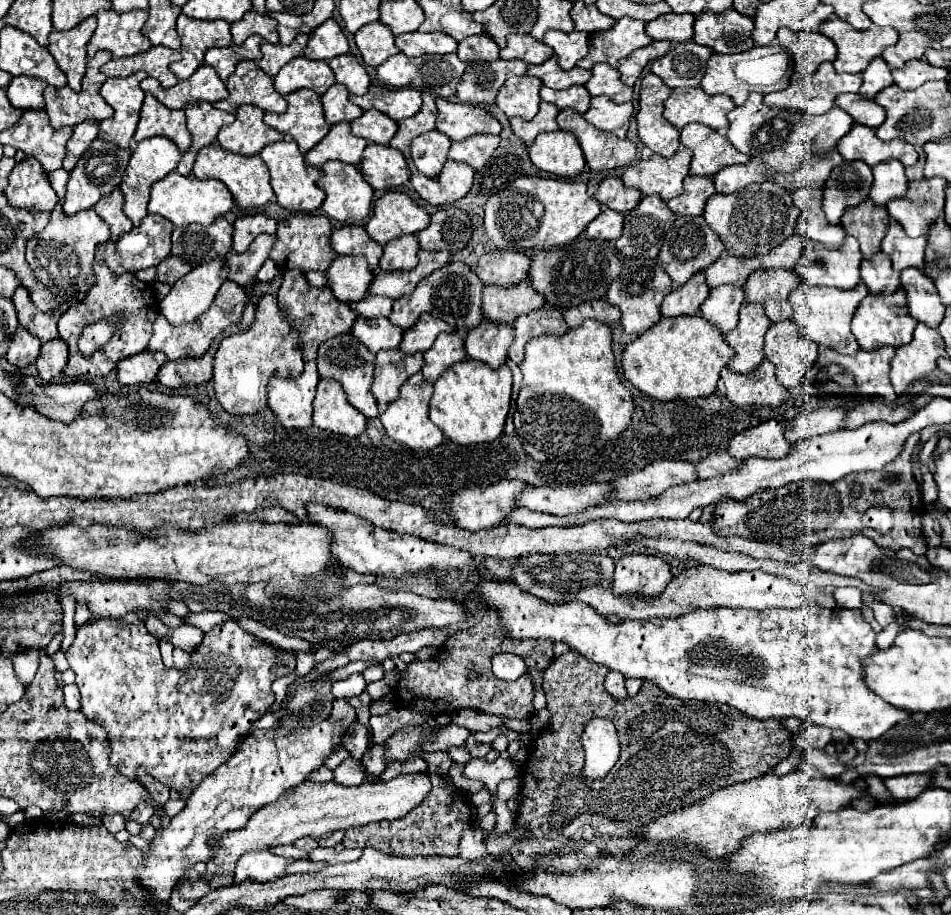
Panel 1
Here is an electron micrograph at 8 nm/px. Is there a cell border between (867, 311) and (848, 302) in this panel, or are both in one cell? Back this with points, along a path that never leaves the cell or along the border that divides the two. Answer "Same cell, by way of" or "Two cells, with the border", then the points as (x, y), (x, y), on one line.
Two cells, with the border (861, 349), (852, 332), (851, 323), (860, 302), (870, 294)

